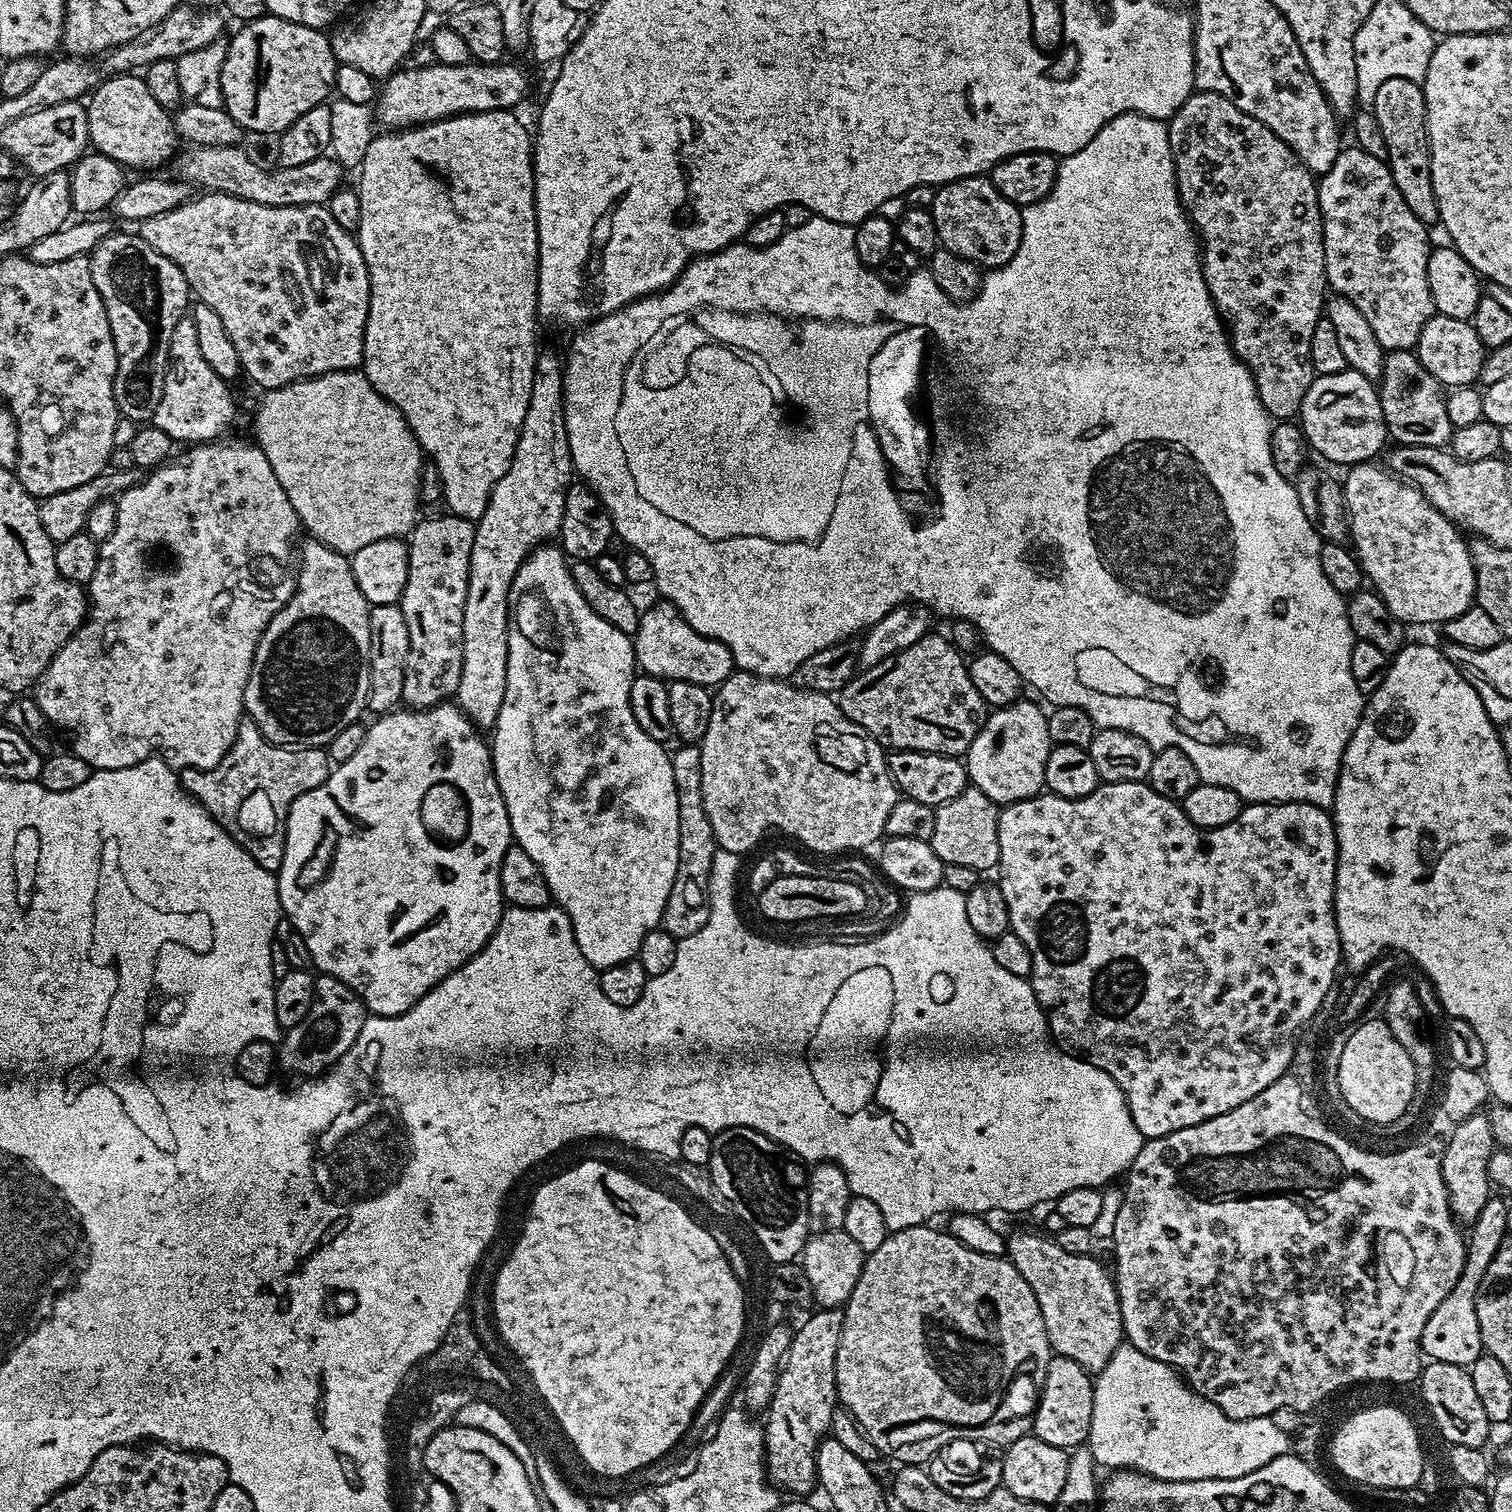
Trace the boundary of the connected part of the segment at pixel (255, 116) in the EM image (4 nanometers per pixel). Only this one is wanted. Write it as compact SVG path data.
M271 14L247 21L241 28L244 29L236 37L228 40L226 62L222 62L223 109L230 114L230 118L234 118L234 122L240 124L241 129L284 133L302 114L323 105L333 95L338 63L329 37L321 29L295 24Z

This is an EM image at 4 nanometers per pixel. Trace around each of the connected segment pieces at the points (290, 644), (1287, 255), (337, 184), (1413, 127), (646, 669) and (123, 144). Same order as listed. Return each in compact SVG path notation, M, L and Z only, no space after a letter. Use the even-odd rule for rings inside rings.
M305 539L305 544L298 548L298 571L296 573L296 589L294 594L274 614L274 618L266 626L262 638L256 647L256 653L252 659L252 669L246 682L244 691L244 710L247 719L253 720L260 733L272 744L277 746L303 746L306 748L324 748L346 726L357 723L360 715L365 715L368 702L368 651L370 650L370 618L368 617L369 603L358 590L358 582L354 582L352 562L349 557L341 552L330 550L321 540Z
M1193 91L1188 101L1167 121L1168 141L1172 151L1172 164L1176 167L1176 189L1180 192L1180 200L1188 214L1196 235L1202 245L1202 263L1204 265L1204 281L1210 290L1212 300L1222 313L1232 341L1232 349L1236 356L1250 371L1256 383L1258 398L1267 410L1269 417L1276 422L1288 422L1299 413L1302 398L1306 398L1306 390L1314 379L1310 362L1310 337L1314 335L1314 326L1322 319L1326 308L1326 289L1328 275L1324 265L1324 216L1320 213L1320 193L1317 177L1298 158L1298 154L1274 130L1270 130L1258 118L1238 110L1230 98L1217 92Z
M240 146L193 147L193 152L186 153L180 160L179 179L188 181L200 190L224 192L228 196L253 200L266 206L324 206L342 187L343 180L340 179L346 175L339 161L328 154L298 166L276 166L273 172L263 172L242 149Z
M1386 78L1378 86L1370 111L1376 116L1385 138L1386 150L1389 151L1387 166L1392 171L1394 186L1398 186L1398 194L1410 206L1414 218L1425 226L1440 224L1438 198L1434 194L1432 181L1432 155L1428 145L1428 119L1426 118L1426 102L1424 90L1419 83L1409 78Z
M659 603L653 608L645 607L640 614L640 625L632 642L639 671L665 682L685 680L705 686L723 684L734 671L730 650L725 644L708 640L694 631L673 604Z
M112 74L101 79L97 88L93 88L86 100L88 109L88 139L91 147L97 153L114 162L118 162L125 169L144 168L140 170L156 170L159 164L164 164L172 156L176 148L178 137L174 127L173 117L169 109L154 102L150 90L146 90L146 82L136 74Z

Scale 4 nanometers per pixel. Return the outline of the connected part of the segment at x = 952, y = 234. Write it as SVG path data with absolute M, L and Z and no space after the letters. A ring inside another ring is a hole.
M987 175L967 176L936 188L931 209L937 241L984 270L1005 267L1015 259L1022 236L1020 208L992 185Z

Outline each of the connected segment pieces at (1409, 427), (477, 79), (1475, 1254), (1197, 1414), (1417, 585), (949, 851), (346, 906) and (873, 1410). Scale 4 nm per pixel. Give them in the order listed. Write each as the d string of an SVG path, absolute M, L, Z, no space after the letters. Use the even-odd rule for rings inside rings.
M1415 351L1388 352L1384 357L1384 372L1378 381L1380 405L1384 415L1384 424L1388 428L1388 436L1396 439L1400 446L1426 446L1427 448L1444 448L1451 445L1454 431L1450 417L1446 415L1445 389L1432 377L1430 370L1422 366Z
M439 62L421 68L401 67L383 81L374 104L374 116L388 130L407 130L465 112L498 112L512 110L528 92L528 76L509 62L481 64L469 62L450 66Z
M1500 1194L1493 1195L1482 1206L1482 1214L1478 1214L1476 1221L1470 1225L1470 1231L1466 1236L1466 1251L1464 1254L1464 1269L1454 1282L1454 1290L1442 1298L1438 1310L1430 1314L1426 1326L1420 1335L1419 1351L1428 1355L1429 1361L1450 1362L1454 1366L1471 1368L1474 1361L1484 1352L1482 1342L1482 1330L1478 1330L1478 1310L1476 1309L1476 1291L1484 1277L1486 1266L1494 1258L1504 1243L1510 1230L1506 1226L1506 1210L1509 1208L1509 1201Z
M1127 1342L1121 1344L1120 1349L1114 1354L1114 1358L1110 1358L1110 1362L1106 1362L1104 1369L1095 1377L1092 1389L1094 1390L1094 1414L1090 1418L1090 1434L1086 1441L1086 1447L1091 1450L1097 1465L1104 1467L1105 1464L1108 1470L1135 1470L1145 1472L1147 1476L1153 1476L1159 1480L1242 1478L1242 1474L1250 1474L1254 1470L1266 1466L1266 1462L1274 1462L1274 1458L1289 1455L1290 1452L1290 1436L1288 1440L1287 1434L1275 1424L1275 1419L1272 1416L1235 1420L1222 1414L1222 1410L1218 1410L1218 1406L1214 1406L1214 1402L1202 1398L1189 1384L1184 1383L1184 1377L1176 1369L1142 1354L1142 1350L1138 1350L1133 1344Z
M1365 462L1351 465L1347 472L1348 477L1342 480L1342 491L1348 509L1350 544L1360 562L1360 569L1376 595L1386 602L1390 614L1394 614L1394 618L1406 626L1440 626L1445 620L1458 618L1458 614L1473 607L1476 598L1476 566L1468 553L1468 540L1460 537L1461 529L1445 518L1419 488L1402 482L1387 467L1379 468L1376 462Z
M969 786L965 792L958 794L950 802L936 809L934 834L930 841L938 858L945 864L970 866L975 872L987 873L987 868L995 869L1000 862L998 846L998 822L1000 808L986 794Z
M445 702L443 704L435 704L432 708L421 708L419 710L393 710L387 714L381 715L377 724L369 723L367 725L368 733L366 738L362 738L362 746L358 746L358 751L351 758L346 758L346 762L335 765L328 773L328 781L322 786L318 786L314 790L306 790L306 794L302 794L290 806L290 814L288 821L284 827L284 853L282 854L282 866L276 876L276 889L280 895L280 907L283 915L293 924L291 926L294 932L301 936L302 941L306 942L306 947L310 950L314 965L319 971L326 976L332 976L335 980L341 980L346 986L350 986L350 990L356 992L357 998L364 1003L365 1009L374 1016L397 1016L406 1010L410 1010L410 1006L414 1006L424 997L430 989L438 986L438 982L442 982L451 972L457 972L463 964L471 956L476 956L486 946L486 942L495 934L496 928L500 925L500 917L504 915L506 901L502 890L500 889L500 867L502 866L502 858L506 854L506 850L513 847L512 827L510 826L510 818L508 811L504 805L502 794L498 790L498 782L496 775L492 773L492 754L489 745L478 731L475 724L471 724L460 711L455 703Z
M919 1224L918 1226L910 1226L906 1230L898 1230L897 1232L888 1232L885 1240L873 1252L867 1253L864 1258L864 1265L862 1266L862 1274L858 1278L858 1282L854 1286L854 1290L850 1294L848 1303L843 1305L842 1311L844 1313L844 1321L842 1322L842 1330L840 1331L840 1345L836 1351L836 1395L839 1403L848 1409L848 1413L856 1419L856 1424L862 1429L870 1438L870 1442L874 1442L874 1446L882 1444L882 1430L886 1430L886 1434L890 1434L890 1430L894 1428L908 1428L908 1426L918 1426L918 1424L940 1424L940 1420L944 1418L944 1426L958 1430L958 1440L962 1440L962 1432L976 1432L982 1428L990 1428L996 1424L1002 1424L1002 1418L1006 1416L1006 1412L1014 1406L1012 1400L1016 1396L1016 1391L1021 1388L1024 1393L1021 1394L1019 1403L1025 1410L1035 1417L1036 1403L1040 1401L1040 1388L1044 1384L1046 1378L1046 1366L1054 1355L1048 1335L1046 1334L1046 1322L1042 1322L1042 1310L1038 1310L1038 1298L1034 1298L1034 1290L1030 1290L1030 1282L1026 1282L1026 1278L1022 1278L1022 1274L1018 1274L1018 1270L1013 1266L1011 1260L1004 1256L991 1256L990 1254L978 1254L978 1250L970 1250L970 1246L962 1246L962 1242L958 1242L958 1238L954 1238L947 1230L940 1232L936 1226L929 1226L928 1224Z

